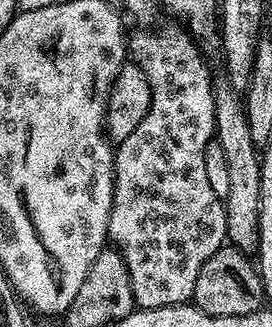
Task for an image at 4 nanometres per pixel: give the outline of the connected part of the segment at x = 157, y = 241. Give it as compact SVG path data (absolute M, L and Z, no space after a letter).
M185 26L162 27L159 31L154 29L138 29L128 39L129 58L143 70L147 77L148 85L151 87L151 105L144 119L140 121L136 129L129 133L122 142L117 144L114 153L114 204L108 217L106 234L109 242L124 257L124 265L128 265L128 281L132 281L132 297L135 304L142 309L160 309L161 307L181 307L189 304L194 297L194 286L196 277L200 277L200 269L212 253L216 253L227 242L226 237L226 209L223 200L216 193L212 193L212 185L208 181L208 172L204 169L204 153L206 147L215 138L214 129L214 84L210 79L210 67L205 63L203 52L199 44L188 34Z

